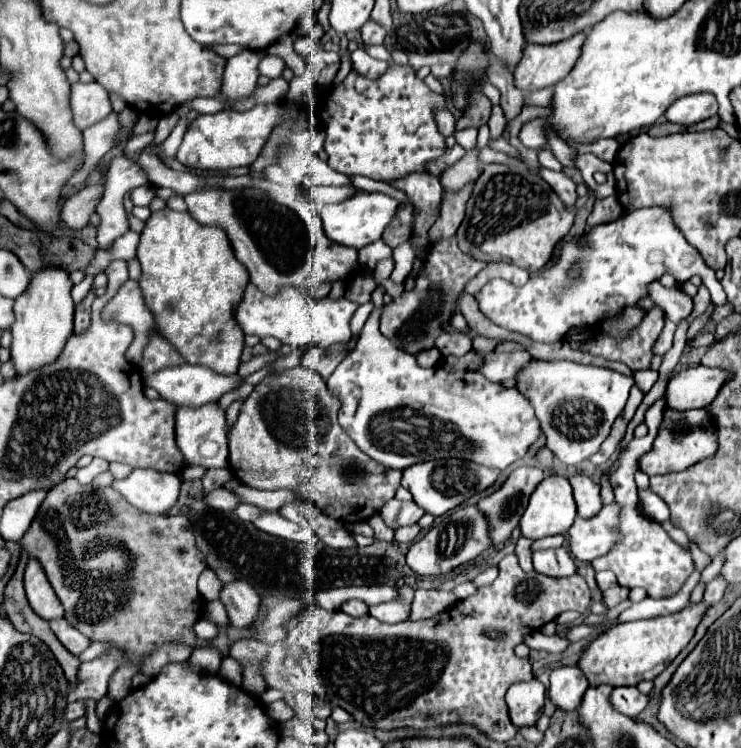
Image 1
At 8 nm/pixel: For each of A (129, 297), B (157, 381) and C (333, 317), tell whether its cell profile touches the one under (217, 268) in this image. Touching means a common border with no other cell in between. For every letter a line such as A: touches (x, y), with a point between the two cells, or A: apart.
A: touches (146, 306)
B: touches (210, 368)
C: touches (237, 307)

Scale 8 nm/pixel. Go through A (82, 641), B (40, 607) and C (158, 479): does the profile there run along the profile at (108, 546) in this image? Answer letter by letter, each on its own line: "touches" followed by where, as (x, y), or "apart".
A: touches (77, 629)
B: touches (49, 583)
C: touches (135, 505)

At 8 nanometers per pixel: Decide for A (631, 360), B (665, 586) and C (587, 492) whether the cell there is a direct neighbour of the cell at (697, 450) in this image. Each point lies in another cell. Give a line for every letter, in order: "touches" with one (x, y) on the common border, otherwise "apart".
A: apart
B: touches (660, 422)
C: apart

